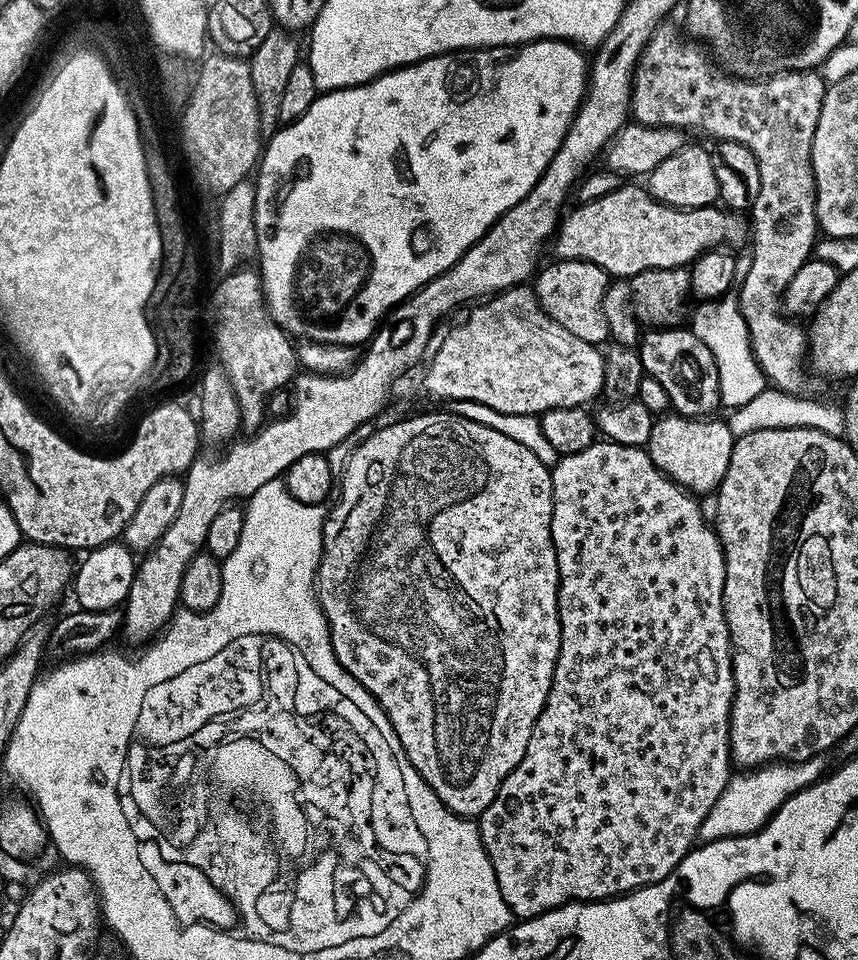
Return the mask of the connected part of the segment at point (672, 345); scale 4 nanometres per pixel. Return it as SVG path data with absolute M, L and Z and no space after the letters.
M659 326L645 331L638 341L641 366L647 375L654 378L670 394L671 411L677 416L708 418L715 408L721 407L718 390L718 366L714 362L714 354L710 354L710 346L698 338L691 327L662 328Z

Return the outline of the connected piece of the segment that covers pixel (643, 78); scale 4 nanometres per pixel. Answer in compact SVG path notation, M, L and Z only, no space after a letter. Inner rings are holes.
M665 20L650 36L636 64L632 79L631 117L651 128L678 128L684 132L700 132L717 141L734 141L744 145L755 157L757 190L750 209L750 240L753 240L752 262L742 280L742 311L748 320L752 352L765 379L775 388L792 395L801 395L806 382L808 334L794 320L784 315L780 296L789 289L798 270L813 255L819 235L816 216L816 183L813 176L812 150L814 133L821 117L827 81L816 70L773 73L765 78L733 77L718 72L708 63L707 49L697 41L679 36L682 30Z

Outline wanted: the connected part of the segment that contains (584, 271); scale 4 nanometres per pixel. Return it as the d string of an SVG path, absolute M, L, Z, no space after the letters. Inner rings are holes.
M562 260L553 263L549 272L541 271L535 281L535 295L545 312L549 312L559 324L566 326L570 334L582 338L582 342L590 342L597 346L610 336L610 320L608 324L608 283L610 277L598 266L581 260Z

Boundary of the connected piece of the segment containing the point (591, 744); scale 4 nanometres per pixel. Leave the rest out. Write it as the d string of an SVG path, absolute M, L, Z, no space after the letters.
M601 439L595 444L586 446L586 450L578 450L578 454L560 456L556 463L551 465L552 473L552 541L558 558L558 618L560 619L560 649L558 650L558 662L554 666L554 678L550 686L550 694L544 703L542 714L532 727L530 740L526 745L526 752L518 766L514 766L509 772L507 780L501 783L500 789L490 806L478 817L482 846L488 851L490 862L494 866L494 874L497 875L498 889L502 892L506 906L511 910L513 917L531 918L540 916L543 912L549 912L555 908L561 908L569 902L599 902L611 900L623 896L625 892L635 892L637 888L644 888L647 884L657 884L662 878L666 878L682 862L682 858L692 851L697 843L702 822L706 822L706 814L718 802L722 790L726 790L728 781L734 775L732 763L732 746L728 742L728 728L732 725L732 699L736 693L734 686L734 674L732 673L732 639L728 634L726 616L724 614L724 582L726 580L726 568L724 566L724 551L720 546L720 539L716 537L715 527L702 516L700 501L687 488L676 484L662 470L654 466L654 462L648 457L644 448L635 448L625 444L614 444L611 440Z

